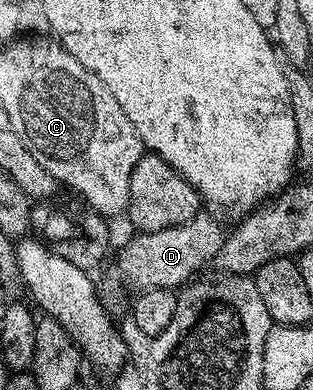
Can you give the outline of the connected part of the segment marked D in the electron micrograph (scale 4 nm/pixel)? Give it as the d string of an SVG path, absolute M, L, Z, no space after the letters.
M206 214L194 216L189 222L173 226L169 230L139 232L119 252L119 272L123 275L123 284L132 288L132 293L135 294L154 288L178 289L192 278L198 277L199 270L214 261L217 250L221 250L224 237L225 228Z

